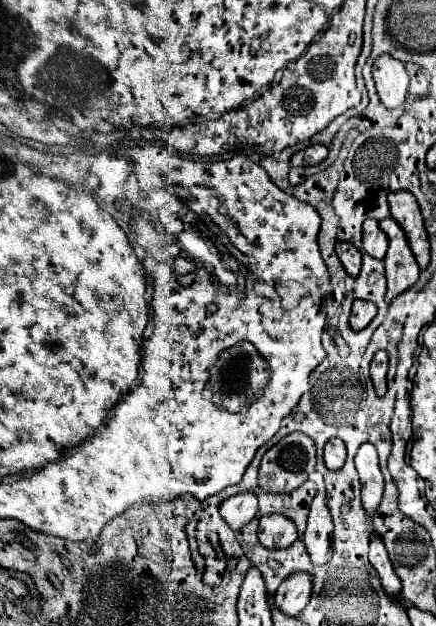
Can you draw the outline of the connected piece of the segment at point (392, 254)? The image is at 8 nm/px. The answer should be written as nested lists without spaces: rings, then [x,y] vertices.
[[[388,217],[388,219],[380,221],[380,227],[390,239],[390,247],[384,257],[386,279],[388,279],[388,291],[384,295],[384,301],[392,303],[394,297],[404,293],[406,289],[410,289],[418,281],[420,267],[412,255],[412,249],[406,241],[406,235],[398,227],[398,223],[392,221],[392,217]]]

